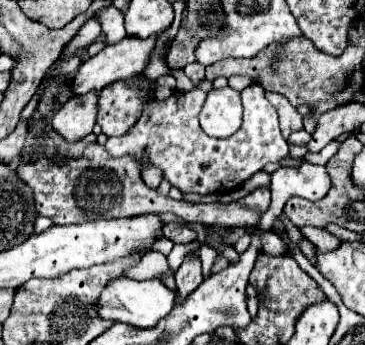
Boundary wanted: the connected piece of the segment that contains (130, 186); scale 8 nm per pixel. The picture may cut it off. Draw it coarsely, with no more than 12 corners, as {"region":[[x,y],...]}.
{"region":[[100,143],[82,157],[20,159],[38,215],[54,223],[174,213],[256,225],[232,203],[160,195],[134,157]]}

